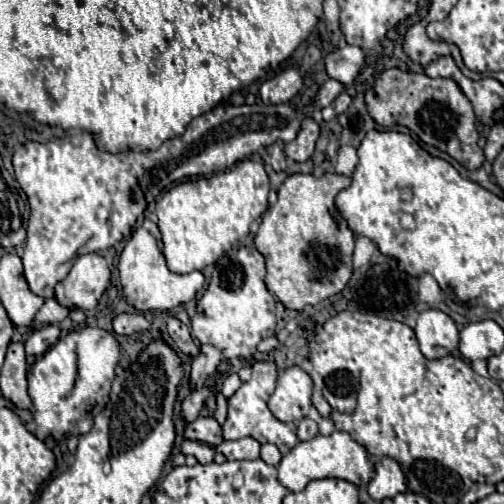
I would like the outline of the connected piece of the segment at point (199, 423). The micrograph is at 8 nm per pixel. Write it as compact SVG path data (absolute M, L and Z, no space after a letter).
M199 416L195 422L191 422L187 426L185 438L199 440L199 442L205 442L209 446L217 446L217 444L223 442L223 430L221 430L221 426L217 424L215 418Z

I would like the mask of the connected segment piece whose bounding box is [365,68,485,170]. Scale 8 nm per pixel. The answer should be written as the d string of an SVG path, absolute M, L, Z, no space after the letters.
M391 68L379 74L367 88L365 104L371 118L379 126L403 126L413 132L423 144L447 152L467 170L475 170L485 162L485 154L477 144L479 132L473 106L459 84L451 78L429 78L425 72Z

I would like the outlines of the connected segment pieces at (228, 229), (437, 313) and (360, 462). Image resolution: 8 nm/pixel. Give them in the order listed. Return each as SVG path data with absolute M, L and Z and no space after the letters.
M251 159L239 161L231 170L217 172L203 180L187 180L167 190L157 200L157 224L163 236L163 254L169 270L187 274L193 270L203 270L219 260L249 234L253 220L267 212L267 196L267 172L261 162Z
M435 308L419 314L415 334L423 356L429 360L451 356L459 346L459 330L455 322L445 312Z
M341 430L329 436L319 434L313 440L299 442L297 448L293 448L289 454L283 456L277 470L279 470L279 482L291 492L301 492L311 480L321 480L321 478L341 478L353 482L355 486L367 486L375 476L375 464L369 458L367 450L355 440L351 440L347 432Z

